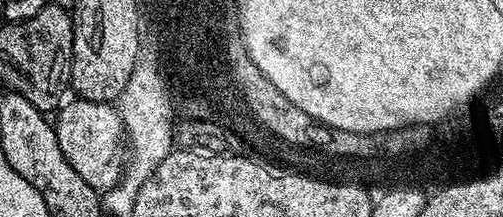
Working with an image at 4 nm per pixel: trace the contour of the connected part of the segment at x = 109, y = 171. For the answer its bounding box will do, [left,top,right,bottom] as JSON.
[53,97,124,193]

